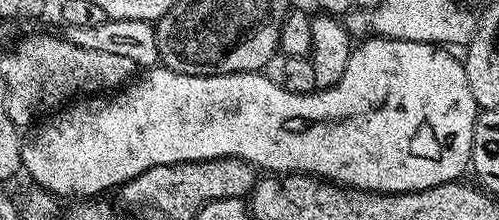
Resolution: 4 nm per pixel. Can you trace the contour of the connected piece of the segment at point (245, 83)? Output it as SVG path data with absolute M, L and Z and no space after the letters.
M366 37L362 46L354 45L347 60L347 68L343 76L333 86L318 88L312 94L293 94L284 86L271 81L264 73L252 74L216 74L215 76L195 76L180 74L164 68L149 68L140 76L134 77L124 88L112 96L85 96L74 100L64 108L50 113L44 120L38 121L22 137L21 164L24 173L34 178L40 189L49 191L54 196L69 200L89 200L101 196L104 190L119 188L127 180L147 172L147 168L155 168L159 164L175 164L176 162L210 162L216 158L237 158L248 162L250 166L273 176L288 174L307 174L344 186L350 190L363 190L375 194L415 193L421 189L435 188L436 185L458 181L464 170L468 171L473 157L473 133L479 107L475 96L471 96L471 84L467 84L465 63L457 58L452 49L435 46L431 42L408 42L407 40L391 40L390 38Z

